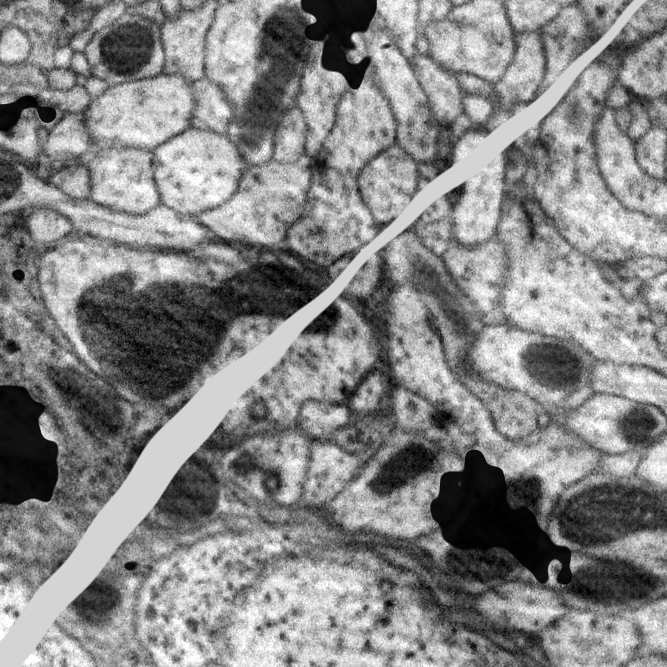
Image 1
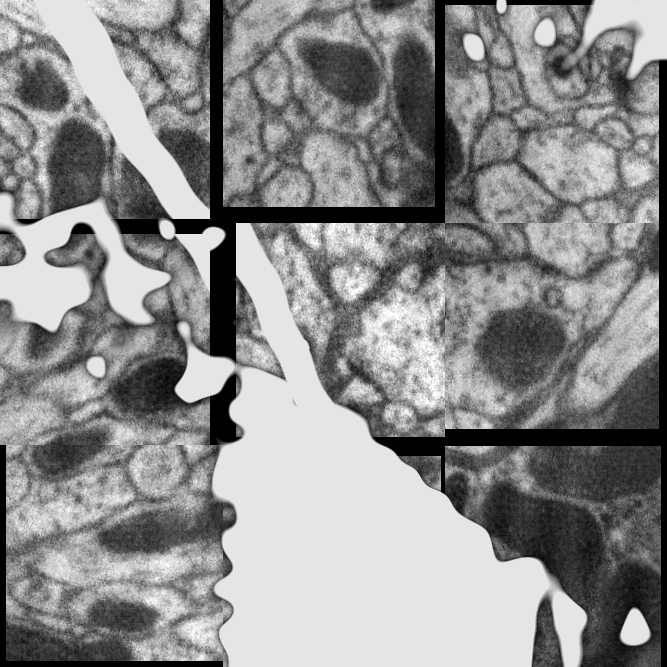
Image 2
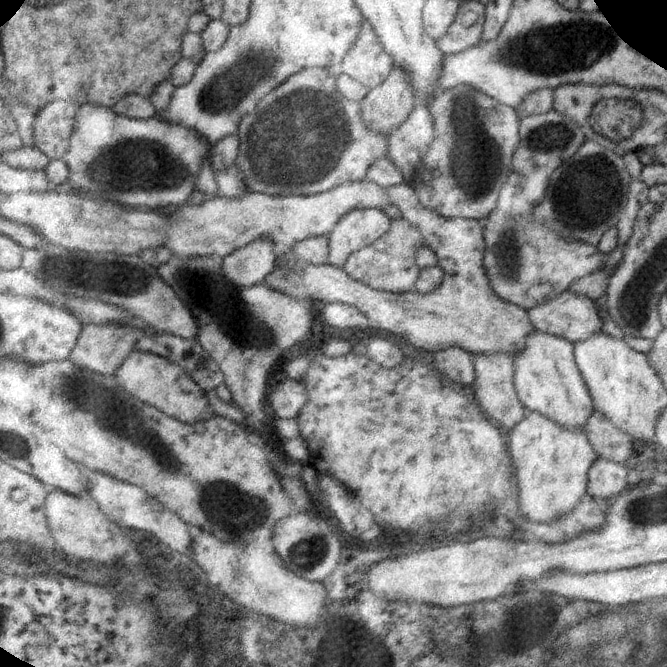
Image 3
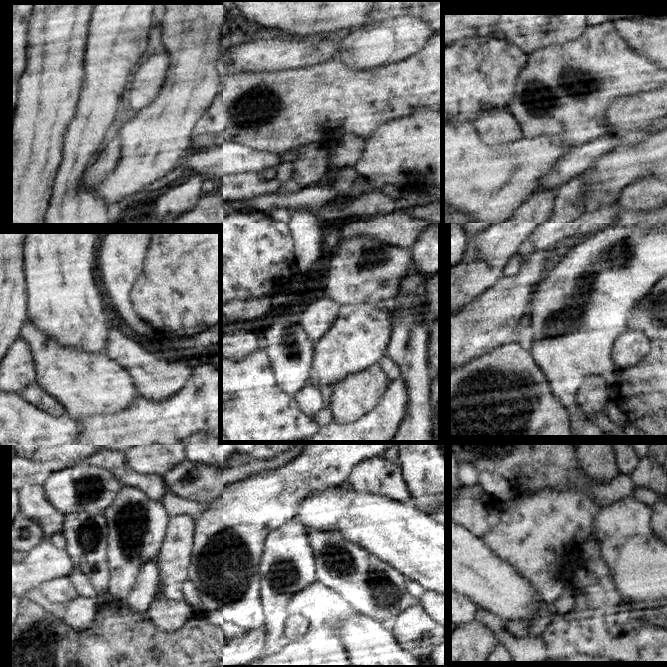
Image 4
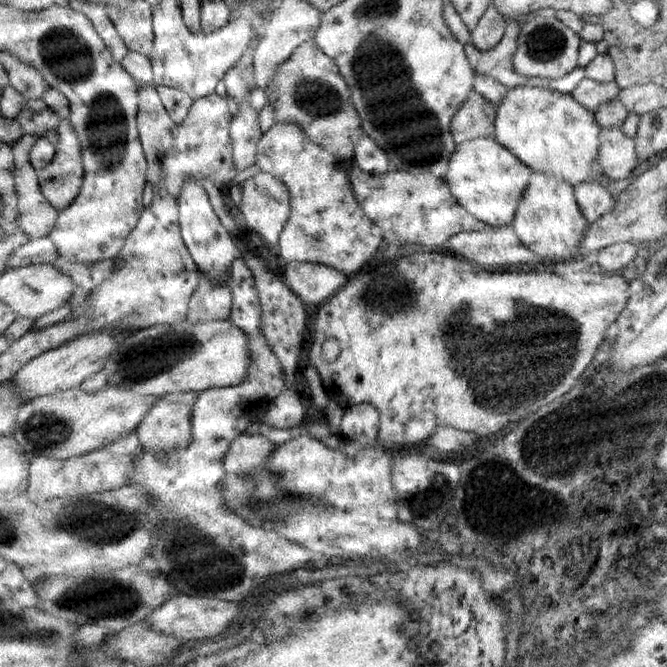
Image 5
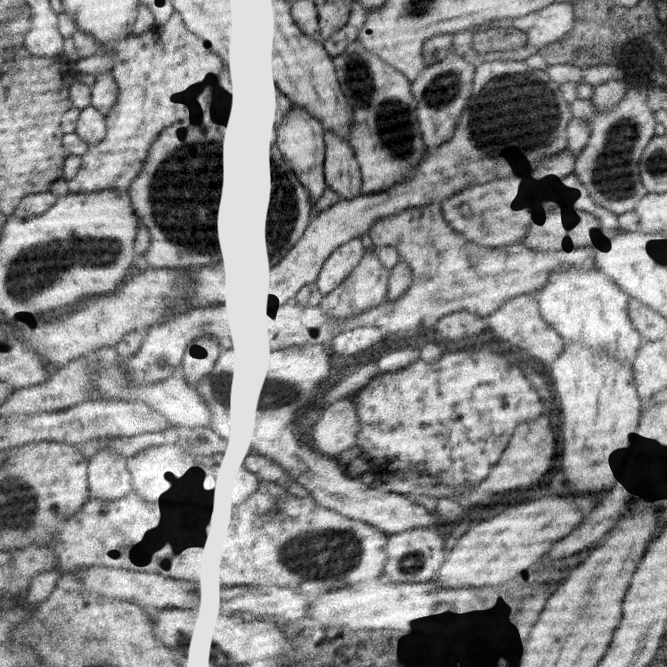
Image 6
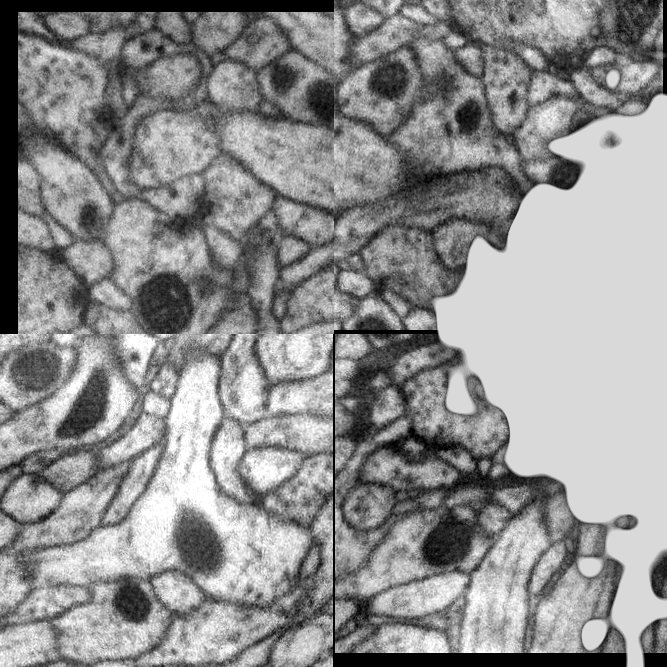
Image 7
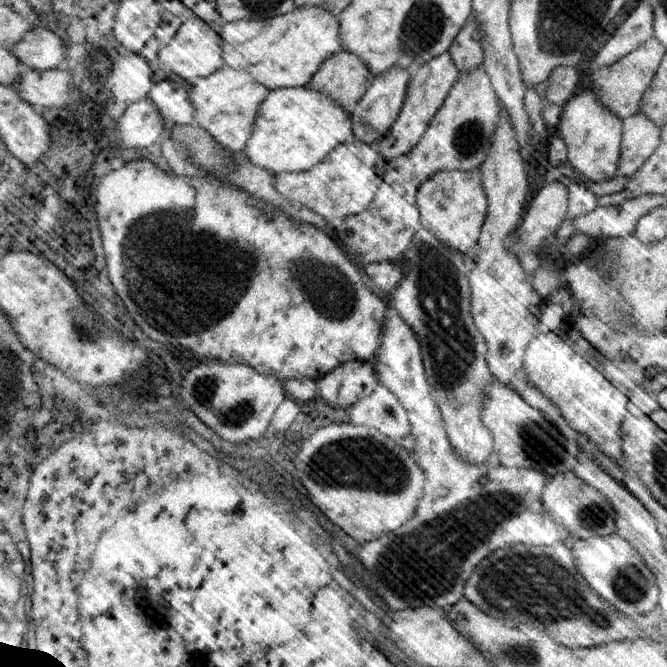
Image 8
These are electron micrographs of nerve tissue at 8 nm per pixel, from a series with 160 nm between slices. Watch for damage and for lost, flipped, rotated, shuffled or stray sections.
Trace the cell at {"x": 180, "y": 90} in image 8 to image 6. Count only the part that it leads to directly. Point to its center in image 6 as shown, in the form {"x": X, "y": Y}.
{"x": 652, "y": 326}

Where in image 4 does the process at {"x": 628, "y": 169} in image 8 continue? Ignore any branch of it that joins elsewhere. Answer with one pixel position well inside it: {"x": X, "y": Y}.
{"x": 498, "y": 409}

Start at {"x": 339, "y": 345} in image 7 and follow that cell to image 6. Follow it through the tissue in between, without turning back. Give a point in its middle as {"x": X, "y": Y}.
{"x": 354, "y": 342}

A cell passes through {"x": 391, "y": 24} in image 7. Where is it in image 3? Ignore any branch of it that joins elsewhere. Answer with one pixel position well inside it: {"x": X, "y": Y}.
{"x": 542, "y": 45}

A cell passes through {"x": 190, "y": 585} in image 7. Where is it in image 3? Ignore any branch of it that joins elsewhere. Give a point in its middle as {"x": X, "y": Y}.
{"x": 104, "y": 350}

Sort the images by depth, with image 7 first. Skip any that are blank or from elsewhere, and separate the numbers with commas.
7, 4, 6, 3, 2, 5, 1, 8

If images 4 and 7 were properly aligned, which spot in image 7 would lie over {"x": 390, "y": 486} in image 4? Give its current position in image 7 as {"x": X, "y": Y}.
{"x": 288, "y": 192}

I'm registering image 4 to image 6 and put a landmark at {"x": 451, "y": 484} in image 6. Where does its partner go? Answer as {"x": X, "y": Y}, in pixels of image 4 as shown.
{"x": 213, "y": 210}

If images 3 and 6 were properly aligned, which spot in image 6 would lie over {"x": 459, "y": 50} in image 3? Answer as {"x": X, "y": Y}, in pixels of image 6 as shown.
{"x": 337, "y": 25}

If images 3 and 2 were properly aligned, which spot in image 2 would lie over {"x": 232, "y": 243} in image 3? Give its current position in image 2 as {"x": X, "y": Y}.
{"x": 171, "y": 350}

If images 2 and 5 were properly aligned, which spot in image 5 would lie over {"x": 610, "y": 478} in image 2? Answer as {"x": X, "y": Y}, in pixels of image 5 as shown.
{"x": 610, "y": 474}

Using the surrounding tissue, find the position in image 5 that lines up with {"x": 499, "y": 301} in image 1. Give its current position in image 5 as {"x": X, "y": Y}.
{"x": 179, "y": 288}

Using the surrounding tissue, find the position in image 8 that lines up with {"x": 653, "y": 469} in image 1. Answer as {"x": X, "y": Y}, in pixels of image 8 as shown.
{"x": 569, "y": 569}

